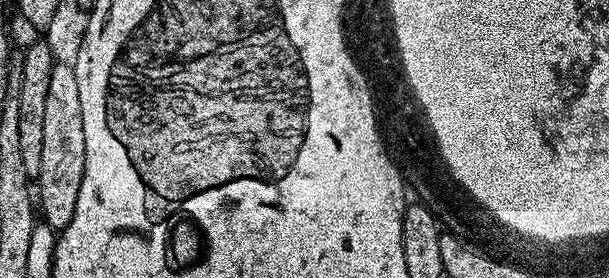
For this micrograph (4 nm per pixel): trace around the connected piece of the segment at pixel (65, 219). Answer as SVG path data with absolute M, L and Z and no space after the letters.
M56 61L52 65L46 93L46 113L42 113L42 169L38 180L38 211L43 222L50 224L53 231L59 233L70 225L85 173L86 133L82 125L82 100L78 93L76 69Z

